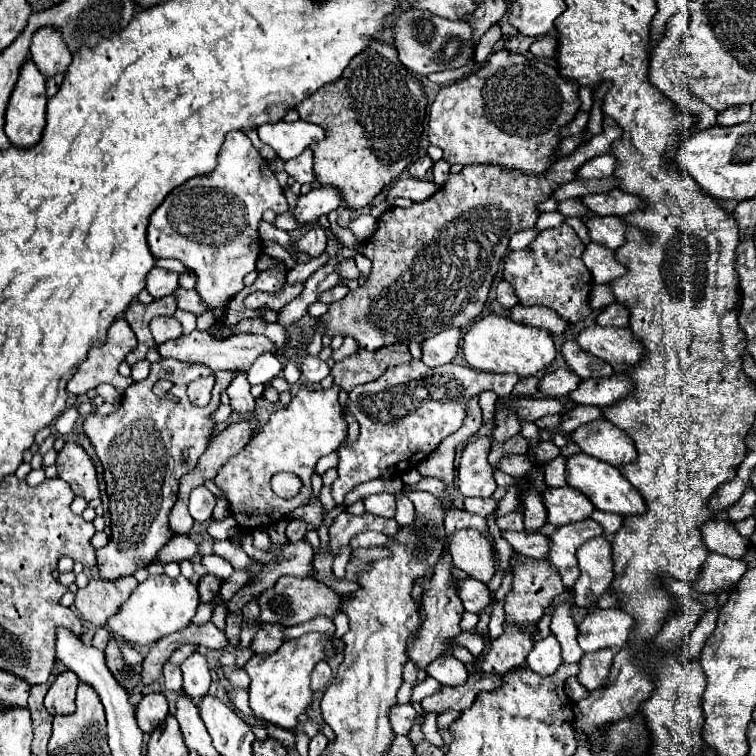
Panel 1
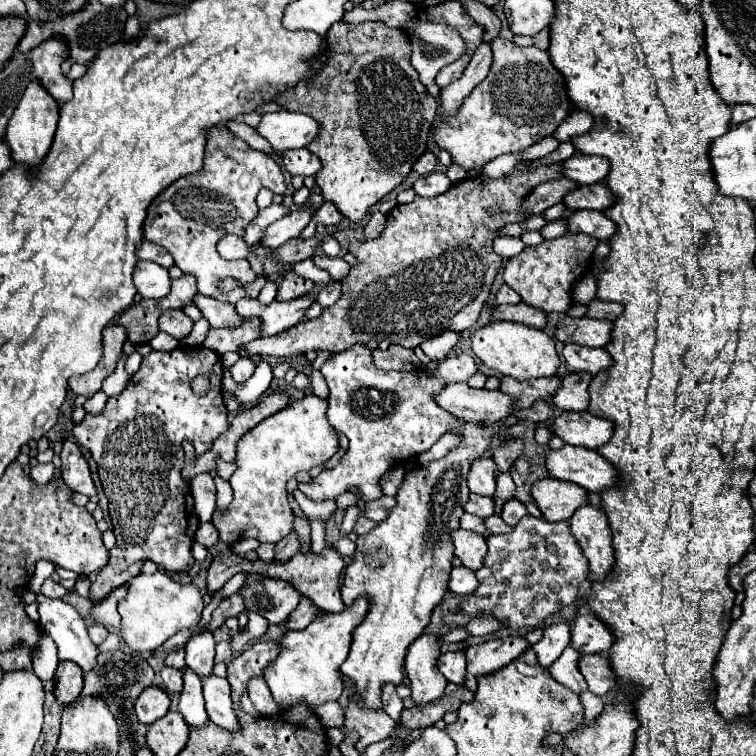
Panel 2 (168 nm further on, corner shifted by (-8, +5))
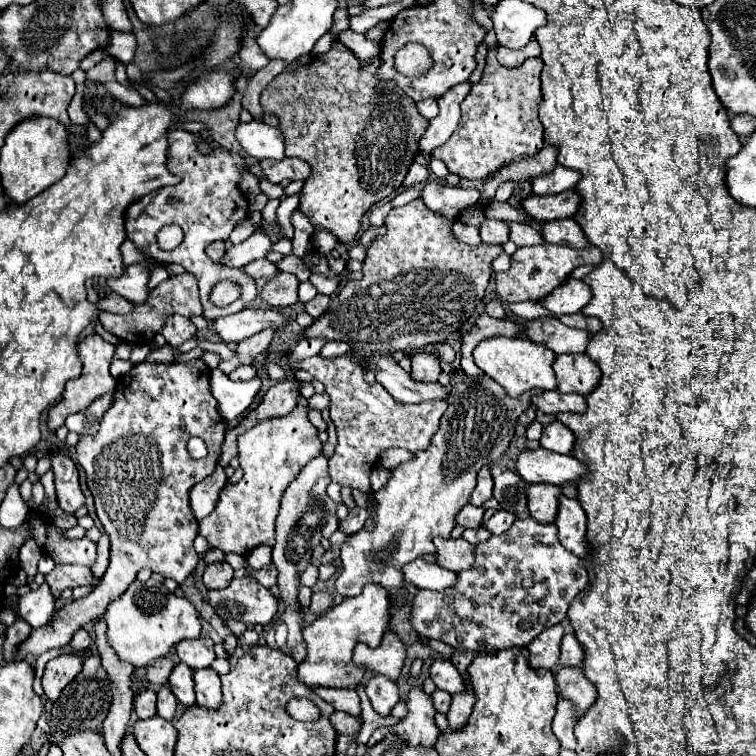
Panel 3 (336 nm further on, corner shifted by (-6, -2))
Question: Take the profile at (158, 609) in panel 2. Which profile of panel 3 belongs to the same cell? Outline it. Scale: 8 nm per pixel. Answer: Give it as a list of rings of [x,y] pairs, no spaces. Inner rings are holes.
[[[135,580],[117,600],[113,600],[105,612],[109,644],[115,648],[123,662],[131,662],[135,668],[149,666],[155,660],[167,656],[167,652],[185,638],[197,638],[201,632],[201,620],[195,606],[187,598],[179,598],[157,584],[155,580]]]

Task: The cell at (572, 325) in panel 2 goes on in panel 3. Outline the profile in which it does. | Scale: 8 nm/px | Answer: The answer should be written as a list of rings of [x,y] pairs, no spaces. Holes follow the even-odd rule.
[[[537,318],[525,326],[527,338],[545,348],[553,350],[555,354],[565,352],[585,352],[591,340],[587,330],[577,330],[561,324],[557,318]]]

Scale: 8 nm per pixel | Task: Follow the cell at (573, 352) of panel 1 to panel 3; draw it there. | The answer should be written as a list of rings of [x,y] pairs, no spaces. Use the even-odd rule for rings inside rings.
[[[559,354],[553,364],[561,392],[579,392],[587,396],[601,378],[599,366],[587,354]]]

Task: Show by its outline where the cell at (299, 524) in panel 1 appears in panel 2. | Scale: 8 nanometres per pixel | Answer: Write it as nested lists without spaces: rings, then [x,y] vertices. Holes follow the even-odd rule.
[[[289,533],[285,539],[281,539],[277,545],[275,545],[275,561],[281,561],[285,563],[287,559],[291,559],[293,555],[299,553],[299,539],[297,539],[297,533]]]

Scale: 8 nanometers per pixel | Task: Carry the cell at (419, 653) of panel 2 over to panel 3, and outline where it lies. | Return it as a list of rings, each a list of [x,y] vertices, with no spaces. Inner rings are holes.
[[[413,686],[407,694],[406,706],[408,713],[393,728],[379,728],[373,732],[369,744],[373,742],[379,742],[381,738],[385,738],[385,734],[393,732],[393,734],[399,734],[401,738],[405,738],[405,742],[409,746],[417,746],[417,744],[423,744],[423,746],[433,746],[439,738],[439,728],[435,726],[433,722],[433,716],[435,716],[435,708],[433,708],[433,698],[431,694],[427,694],[423,690],[423,686]]]

